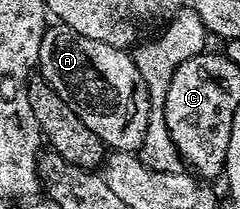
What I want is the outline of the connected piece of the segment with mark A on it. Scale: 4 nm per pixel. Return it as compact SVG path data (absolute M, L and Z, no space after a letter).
M56 22L53 25L53 28L51 25L44 29L38 65L39 75L57 92L66 105L74 110L78 118L94 132L101 143L118 152L135 153L144 145L148 115L152 113L153 106L152 99L148 96L146 82L142 74L138 74L138 66L132 61L131 55L125 49L86 38L86 35L78 34L76 30L68 28L63 23Z

